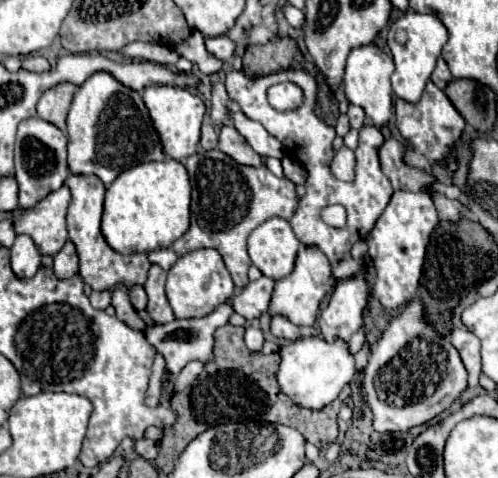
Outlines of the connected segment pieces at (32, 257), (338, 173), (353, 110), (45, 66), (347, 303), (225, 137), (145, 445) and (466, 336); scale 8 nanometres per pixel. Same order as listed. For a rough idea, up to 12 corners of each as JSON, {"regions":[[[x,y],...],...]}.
{"regions":[[[18,234],[12,248],[12,270],[32,278],[40,268],[40,252],[32,238]],[[342,146],[332,160],[338,180],[354,180],[354,150]],[[350,104],[350,126],[362,128],[366,114],[362,108]],[[32,54],[22,58],[22,68],[46,72],[50,64],[44,56]],[[362,276],[340,280],[320,314],[326,340],[348,340],[368,304]],[[232,124],[220,130],[218,148],[246,166],[264,162]],[[140,438],[132,444],[136,456],[152,462],[158,442]],[[466,328],[448,338],[462,356],[468,384],[478,386],[480,340]]]}

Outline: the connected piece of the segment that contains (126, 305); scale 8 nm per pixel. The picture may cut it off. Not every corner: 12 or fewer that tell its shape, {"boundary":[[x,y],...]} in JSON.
{"boundary":[[114,294],[116,316],[132,328],[144,330],[126,294]]}

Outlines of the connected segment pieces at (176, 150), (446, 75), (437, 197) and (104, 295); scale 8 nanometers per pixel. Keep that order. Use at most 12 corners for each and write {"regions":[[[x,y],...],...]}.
{"regions":[[[148,86],[142,100],[166,156],[198,150],[206,106],[176,86]],[[438,58],[432,72],[432,82],[446,88],[452,80],[444,58]],[[432,194],[438,216],[456,222],[462,218],[462,204],[442,194]],[[92,292],[90,304],[94,308],[108,308],[110,292]]]}

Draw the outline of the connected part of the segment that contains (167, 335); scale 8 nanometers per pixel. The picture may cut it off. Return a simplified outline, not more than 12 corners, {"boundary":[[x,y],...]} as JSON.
{"boundary":[[230,304],[192,320],[146,328],[148,342],[178,374],[190,360],[212,358],[212,334]]}

